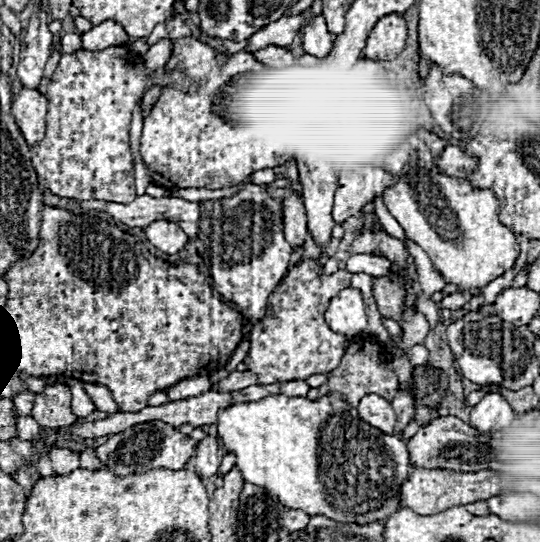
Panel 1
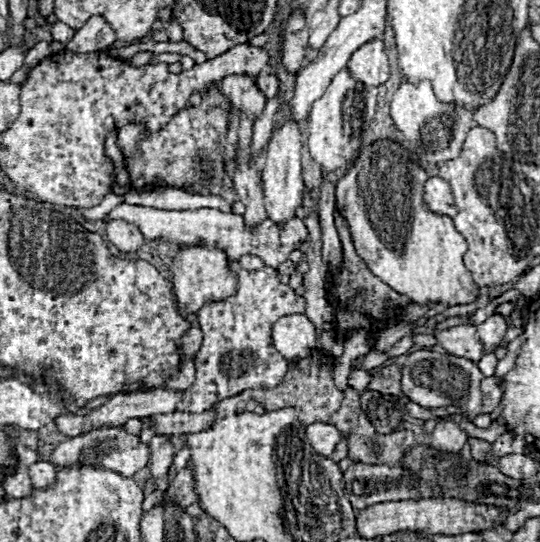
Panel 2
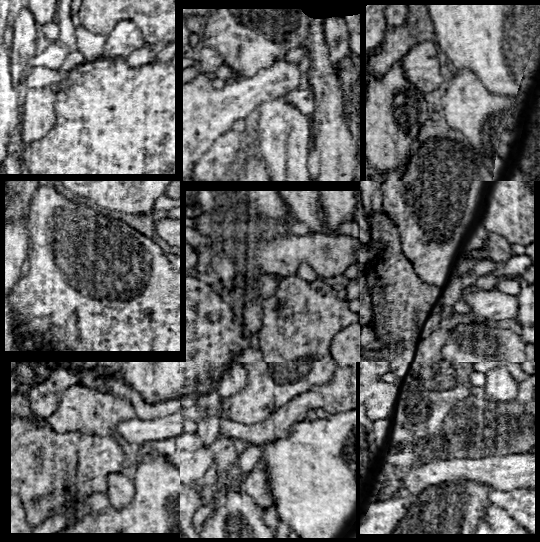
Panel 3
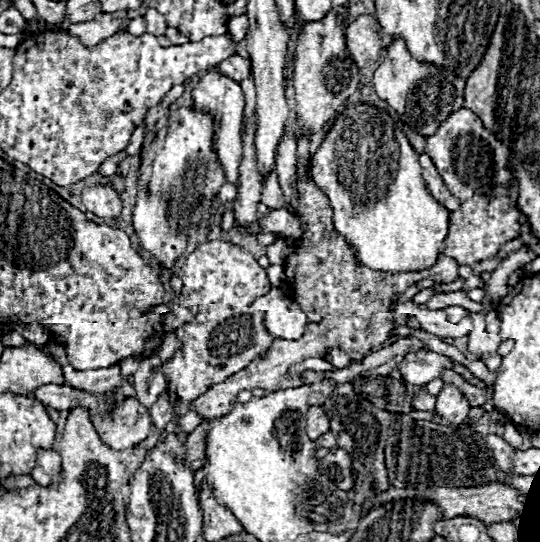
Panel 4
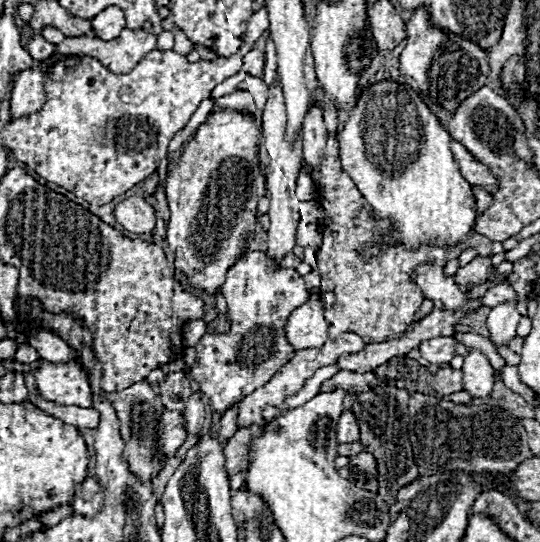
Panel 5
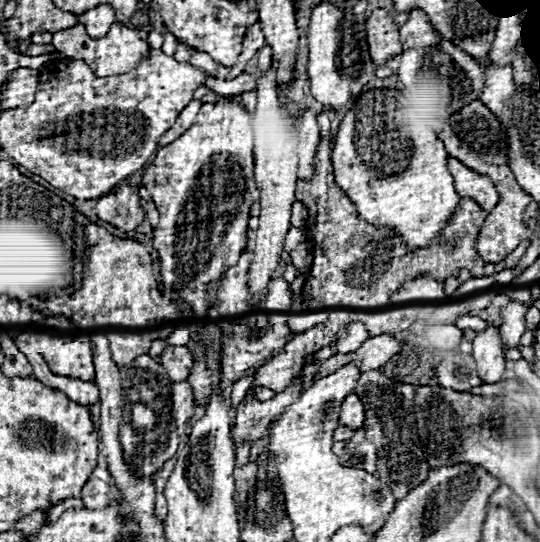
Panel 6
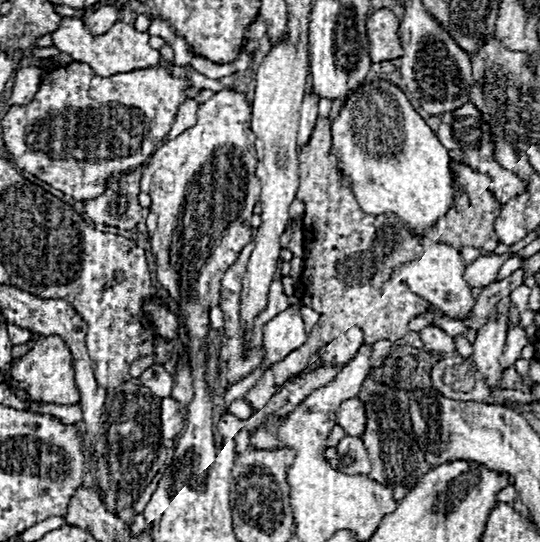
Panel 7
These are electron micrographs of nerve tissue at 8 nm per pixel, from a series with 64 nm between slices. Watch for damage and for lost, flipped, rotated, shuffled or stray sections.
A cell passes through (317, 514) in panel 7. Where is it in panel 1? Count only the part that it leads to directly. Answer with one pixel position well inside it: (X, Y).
(318, 455)

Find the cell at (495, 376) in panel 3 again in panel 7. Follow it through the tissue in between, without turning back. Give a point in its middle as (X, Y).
(490, 341)

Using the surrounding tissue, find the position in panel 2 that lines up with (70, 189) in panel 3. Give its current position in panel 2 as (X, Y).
(22, 182)

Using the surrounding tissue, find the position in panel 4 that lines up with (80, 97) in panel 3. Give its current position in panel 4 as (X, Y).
(34, 63)

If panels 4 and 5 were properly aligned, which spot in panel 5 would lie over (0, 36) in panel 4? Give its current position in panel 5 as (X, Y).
(27, 61)

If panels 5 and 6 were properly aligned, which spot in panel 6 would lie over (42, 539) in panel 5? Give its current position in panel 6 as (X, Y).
(48, 525)

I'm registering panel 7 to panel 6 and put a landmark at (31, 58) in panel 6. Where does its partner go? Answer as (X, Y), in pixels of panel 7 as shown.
(30, 59)

